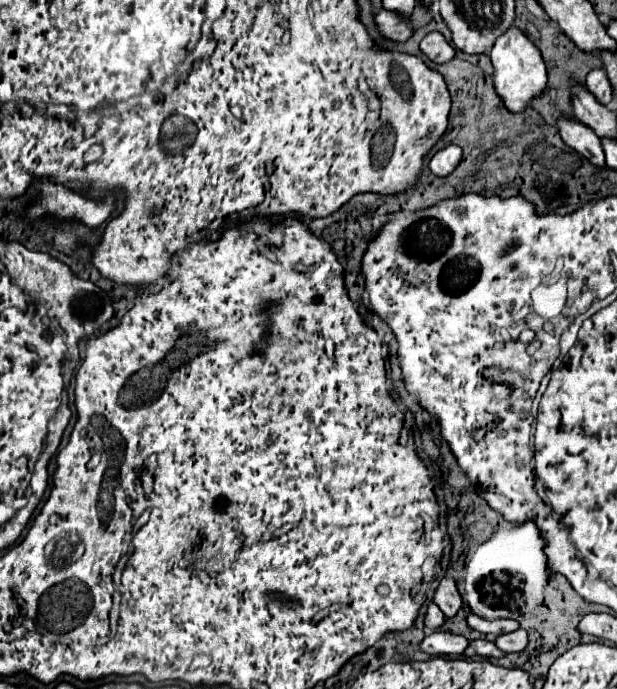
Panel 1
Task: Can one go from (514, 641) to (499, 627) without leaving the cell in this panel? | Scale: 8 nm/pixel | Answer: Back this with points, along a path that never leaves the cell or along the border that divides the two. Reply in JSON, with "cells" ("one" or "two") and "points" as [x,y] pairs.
{"cells":"two","points":[[498,637],[501,636],[501,634],[508,634],[509,632],[514,632],[515,630],[518,630],[520,627]]}

